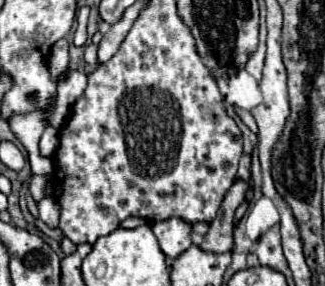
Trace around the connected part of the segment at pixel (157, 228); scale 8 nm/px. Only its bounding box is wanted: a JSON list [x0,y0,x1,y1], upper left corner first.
[152,217,192,259]

